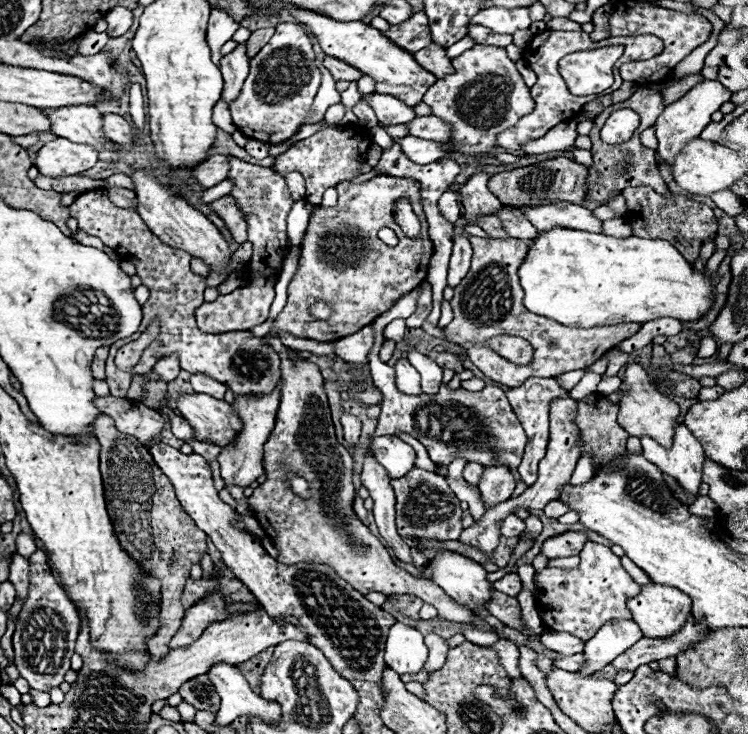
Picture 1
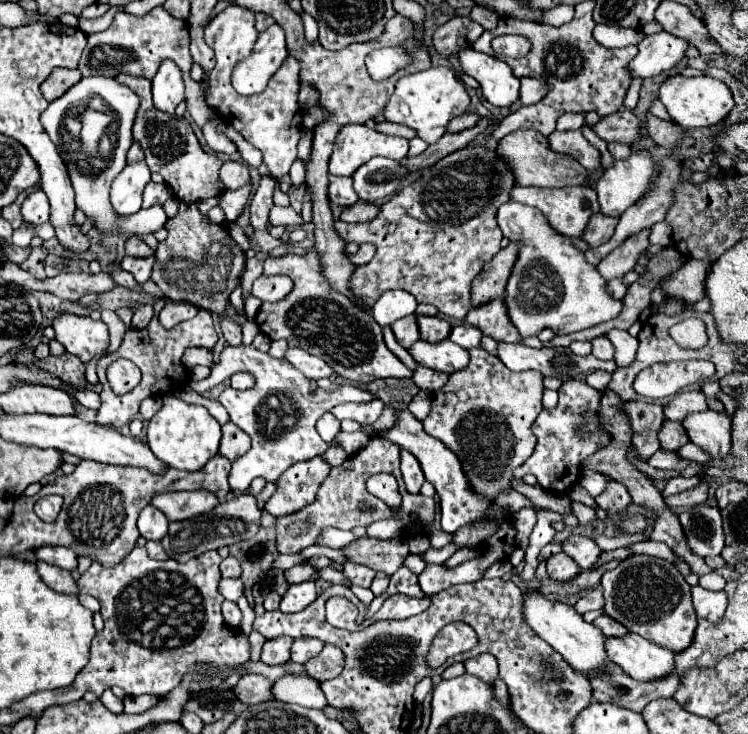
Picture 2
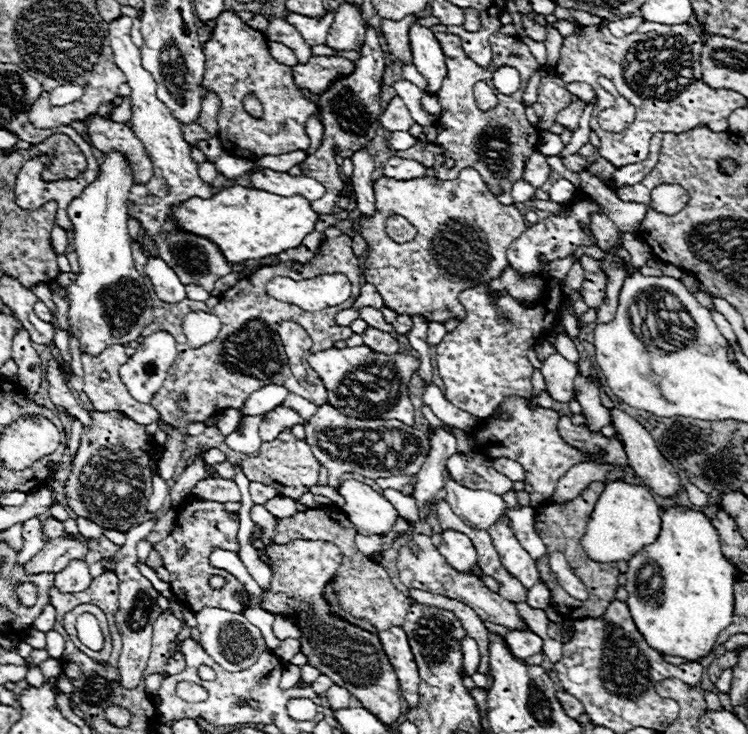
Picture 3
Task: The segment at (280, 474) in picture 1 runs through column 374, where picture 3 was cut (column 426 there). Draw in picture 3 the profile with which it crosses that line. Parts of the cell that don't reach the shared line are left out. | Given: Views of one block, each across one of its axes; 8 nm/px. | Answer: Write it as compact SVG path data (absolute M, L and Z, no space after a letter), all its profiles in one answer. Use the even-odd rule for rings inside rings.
M424 534L412 536L412 540L406 546L400 548L396 566L398 566L398 574L400 574L402 584L408 586L408 588L426 590L426 592L432 592L432 594L442 594L442 596L448 596L452 600L458 600L458 602L470 606L482 620L488 620L488 622L494 622L494 624L502 624L502 626L512 628L512 630L522 630L524 628L524 622L518 616L518 612L516 612L512 602L508 602L502 596L490 592L476 576L468 576L468 574L456 572L444 560L444 556L440 556L440 552L432 546L430 538L424 536Z

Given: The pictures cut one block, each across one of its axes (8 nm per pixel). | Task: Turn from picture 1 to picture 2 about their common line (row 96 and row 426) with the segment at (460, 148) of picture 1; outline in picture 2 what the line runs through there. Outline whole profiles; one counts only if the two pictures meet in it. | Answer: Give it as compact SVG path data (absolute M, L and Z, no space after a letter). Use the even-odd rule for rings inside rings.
M472 348L468 368L450 374L448 382L432 394L432 410L422 424L460 458L472 488L494 498L500 490L510 490L512 470L534 450L532 424L542 410L542 392L540 372L510 372L494 354Z

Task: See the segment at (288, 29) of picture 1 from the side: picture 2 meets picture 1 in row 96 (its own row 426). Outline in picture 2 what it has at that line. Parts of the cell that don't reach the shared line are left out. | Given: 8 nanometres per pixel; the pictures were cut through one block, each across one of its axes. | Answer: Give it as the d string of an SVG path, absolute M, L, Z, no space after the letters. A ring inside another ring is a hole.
M226 346L220 358L220 364L214 370L222 370L222 374L232 372L250 372L256 376L256 386L252 390L234 390L226 388L218 402L228 410L230 422L234 422L240 430L244 430L252 438L252 448L232 462L230 470L230 488L246 490L250 482L258 476L274 482L278 476L288 470L292 464L310 460L326 452L322 440L314 428L316 420L330 412L336 404L344 402L372 402L378 396L356 388L352 384L340 384L334 390L322 390L314 380L308 380L300 370L296 370L288 360L276 360L266 352L250 346Z

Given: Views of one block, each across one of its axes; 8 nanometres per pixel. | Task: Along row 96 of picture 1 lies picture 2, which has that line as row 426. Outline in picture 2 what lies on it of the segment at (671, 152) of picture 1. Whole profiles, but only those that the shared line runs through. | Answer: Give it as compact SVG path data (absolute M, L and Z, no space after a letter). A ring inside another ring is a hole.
M692 412L686 414L680 424L684 426L688 440L706 450L712 460L730 458L730 424L732 420L722 412Z

